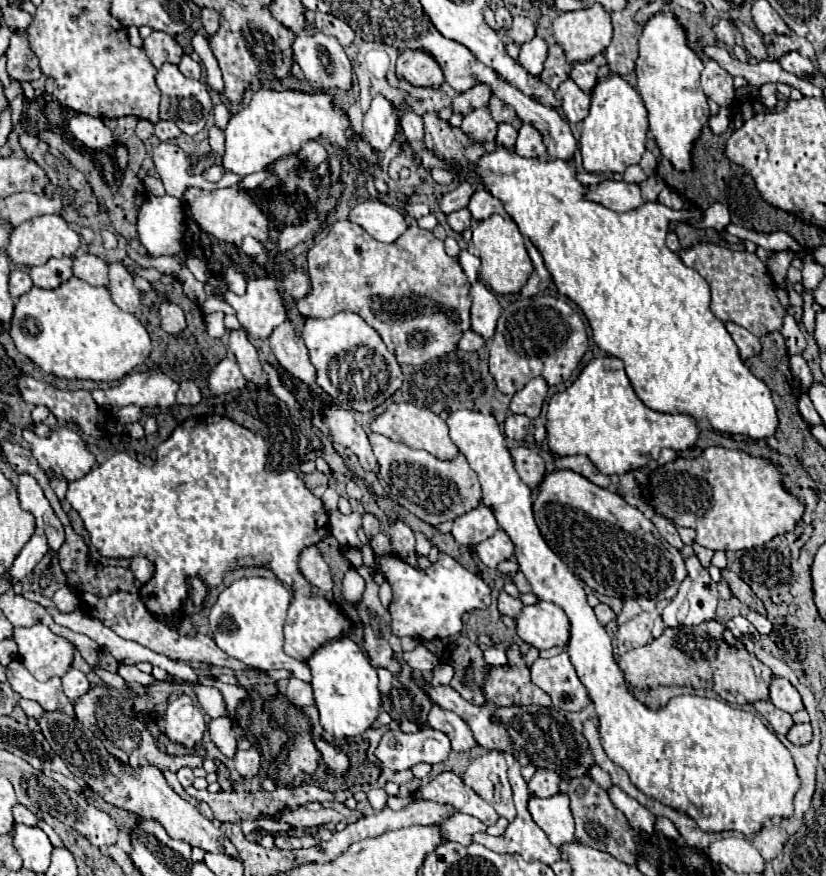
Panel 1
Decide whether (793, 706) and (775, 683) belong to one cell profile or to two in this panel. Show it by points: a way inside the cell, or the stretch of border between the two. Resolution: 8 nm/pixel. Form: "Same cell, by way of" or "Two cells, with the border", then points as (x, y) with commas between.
Same cell, by way of (779, 700)

